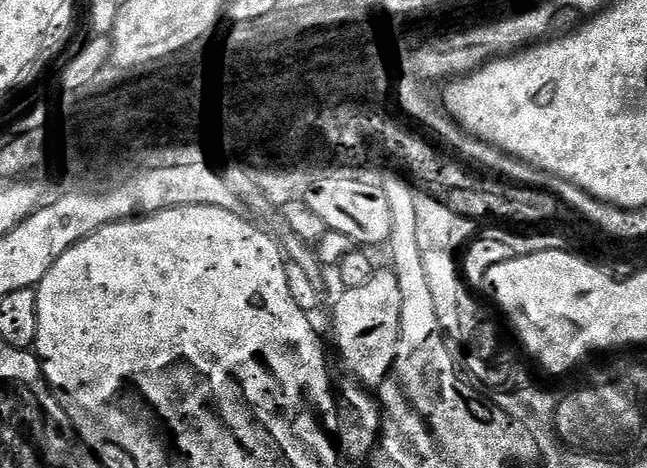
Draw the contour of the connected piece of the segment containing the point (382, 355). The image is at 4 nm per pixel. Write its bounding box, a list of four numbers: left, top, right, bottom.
[332,270,402,390]

